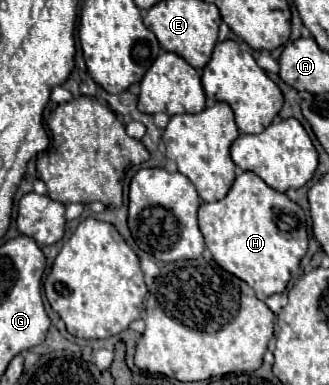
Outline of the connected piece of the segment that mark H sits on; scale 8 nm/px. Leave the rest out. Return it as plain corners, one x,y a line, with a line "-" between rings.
250,171
236,177
224,199
204,203
198,209
198,225
214,261
262,295
282,293
308,251
306,215
302,207
284,193
268,187

